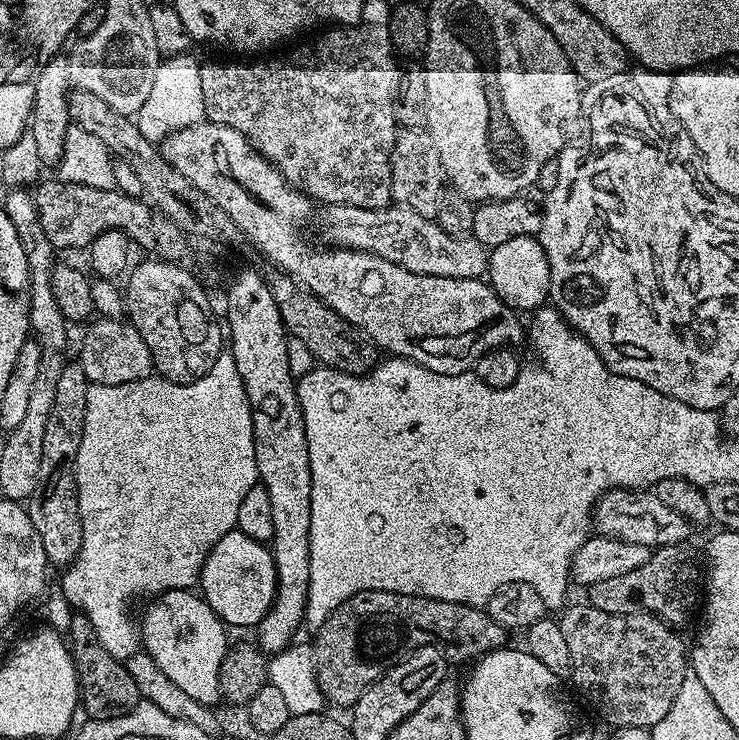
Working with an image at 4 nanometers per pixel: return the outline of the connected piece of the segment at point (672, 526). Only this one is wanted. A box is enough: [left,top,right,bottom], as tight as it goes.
[594,489,690,550]

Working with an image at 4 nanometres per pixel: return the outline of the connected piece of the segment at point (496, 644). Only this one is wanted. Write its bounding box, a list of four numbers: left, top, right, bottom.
[310,590,510,710]

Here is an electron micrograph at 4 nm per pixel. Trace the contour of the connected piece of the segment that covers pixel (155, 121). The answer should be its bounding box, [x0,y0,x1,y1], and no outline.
[136,54,205,143]

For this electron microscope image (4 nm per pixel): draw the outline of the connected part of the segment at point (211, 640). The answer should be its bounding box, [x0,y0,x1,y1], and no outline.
[138,590,230,706]

